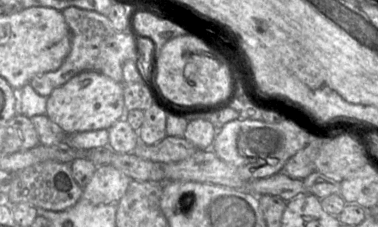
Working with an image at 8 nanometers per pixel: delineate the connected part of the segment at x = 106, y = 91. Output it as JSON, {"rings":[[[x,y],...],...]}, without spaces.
{"rings":[[[83,71],[52,91],[47,97],[45,114],[69,135],[109,129],[122,119],[126,112],[123,83],[115,82],[96,71]]]}

